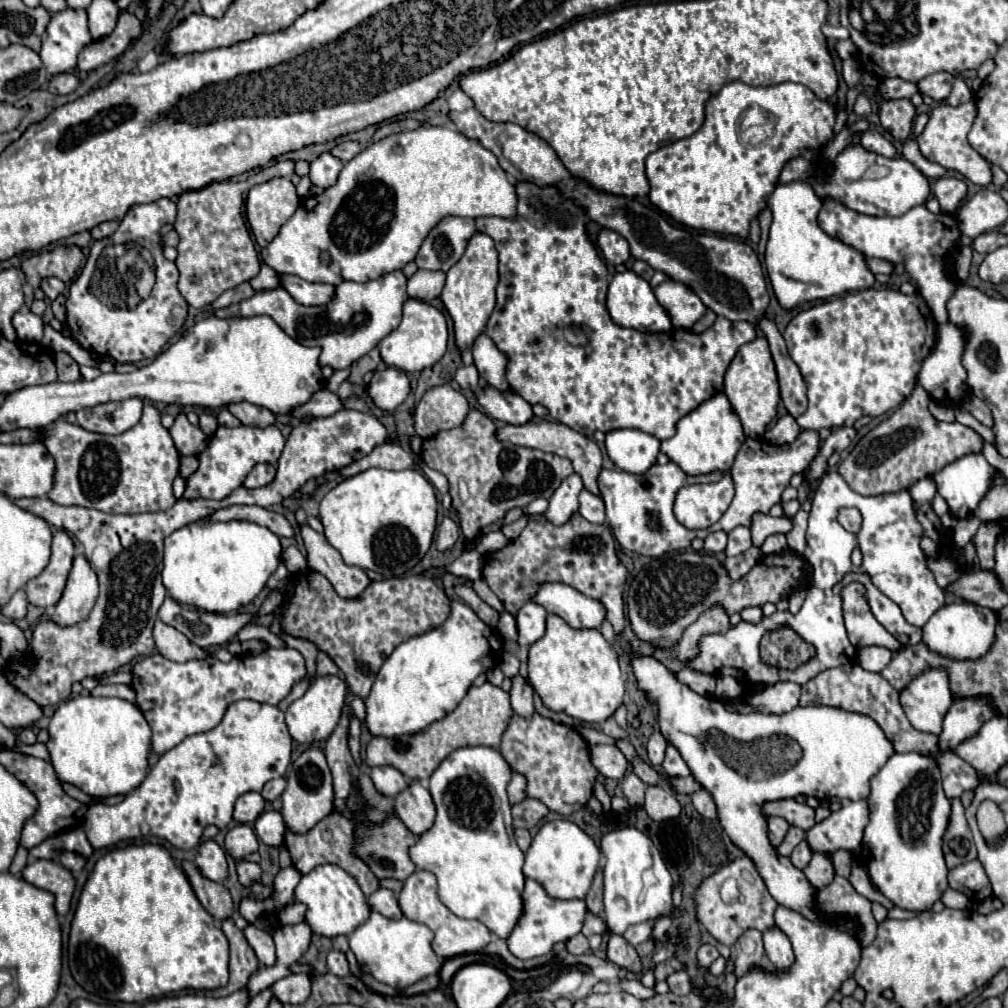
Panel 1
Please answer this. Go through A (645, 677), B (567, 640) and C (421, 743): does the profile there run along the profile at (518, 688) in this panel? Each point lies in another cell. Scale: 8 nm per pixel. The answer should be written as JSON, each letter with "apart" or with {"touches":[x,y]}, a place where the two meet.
{"A":"apart","B":{"touches":[530,683]},"C":{"touches":[510,703]}}

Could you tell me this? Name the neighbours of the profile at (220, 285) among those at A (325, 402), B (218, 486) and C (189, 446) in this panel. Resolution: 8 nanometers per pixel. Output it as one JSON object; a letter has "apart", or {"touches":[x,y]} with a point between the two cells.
{"A":"apart","B":"apart","C":"apart"}

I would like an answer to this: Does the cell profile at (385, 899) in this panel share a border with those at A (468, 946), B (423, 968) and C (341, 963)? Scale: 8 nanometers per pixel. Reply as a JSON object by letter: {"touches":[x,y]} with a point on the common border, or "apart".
{"A":{"touches":[399,906]},"B":{"touches":[386,915]},"C":"apart"}

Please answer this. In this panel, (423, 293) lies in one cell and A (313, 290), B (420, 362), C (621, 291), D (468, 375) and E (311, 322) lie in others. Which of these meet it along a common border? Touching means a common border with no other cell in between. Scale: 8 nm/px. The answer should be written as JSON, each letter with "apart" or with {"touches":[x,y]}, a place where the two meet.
{"A":"apart","B":{"touches":[417,298]},"C":"apart","D":"apart","E":{"touches":[406,287]}}

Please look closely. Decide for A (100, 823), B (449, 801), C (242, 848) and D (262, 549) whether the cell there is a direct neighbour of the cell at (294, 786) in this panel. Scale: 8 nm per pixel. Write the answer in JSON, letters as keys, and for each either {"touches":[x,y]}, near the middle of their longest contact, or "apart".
{"A":{"touches":[289,765]},"B":"apart","C":"apart","D":"apart"}

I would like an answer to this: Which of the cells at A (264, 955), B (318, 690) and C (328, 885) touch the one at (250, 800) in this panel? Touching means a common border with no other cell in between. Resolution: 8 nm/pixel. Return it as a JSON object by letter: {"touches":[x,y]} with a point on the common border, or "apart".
{"A":"apart","B":"apart","C":"apart"}

